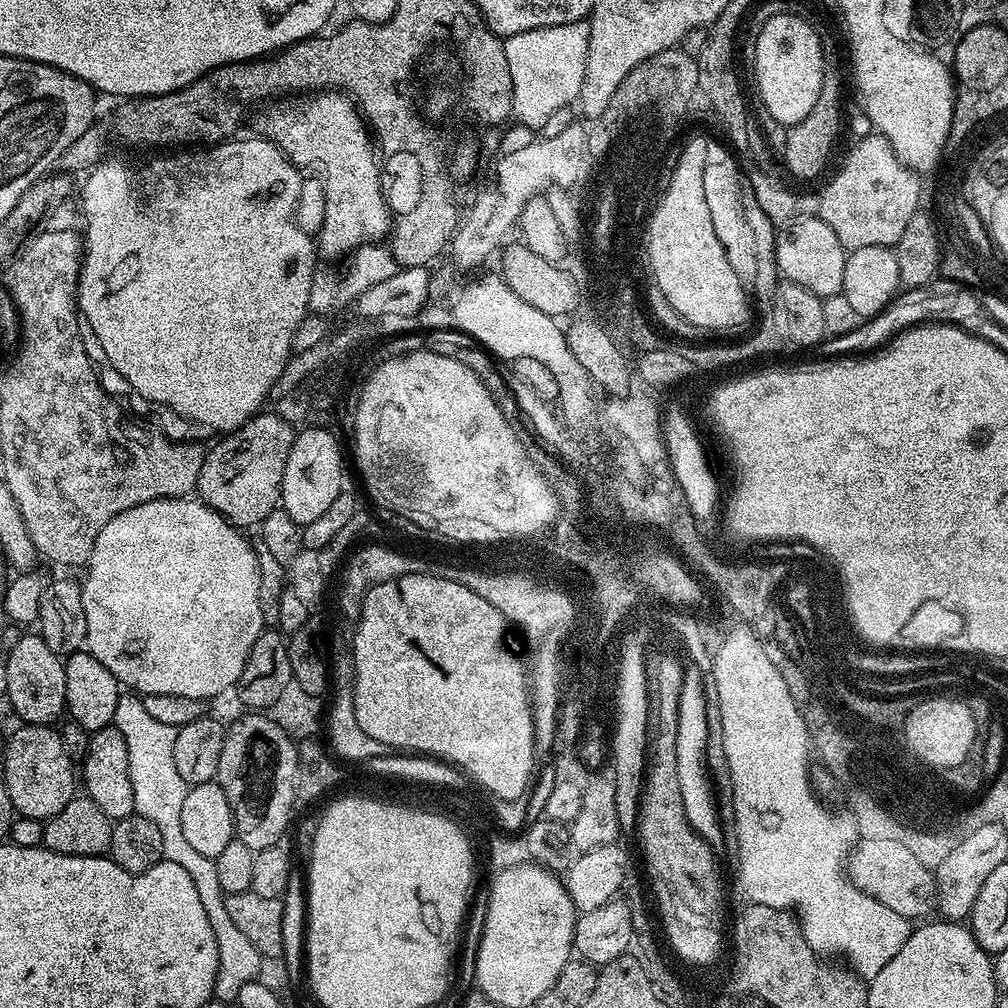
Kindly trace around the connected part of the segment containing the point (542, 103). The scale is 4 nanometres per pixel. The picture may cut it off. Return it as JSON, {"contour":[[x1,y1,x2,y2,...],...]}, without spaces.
{"contour":[[587,20,526,30,503,41,506,66,512,79,512,116,527,128,539,130,555,112,575,101,586,74,586,54,590,42]]}

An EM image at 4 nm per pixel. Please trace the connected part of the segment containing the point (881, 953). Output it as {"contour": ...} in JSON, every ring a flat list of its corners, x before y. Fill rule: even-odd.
{"contour":[[759,640,748,646,744,642,738,646,723,645,718,659,720,676,710,676,710,679,718,690,723,745,729,763,730,782,733,783,734,810,740,816,742,826,742,840,738,847,740,884,748,895,747,899,762,906,795,910,806,942,817,954,828,958,845,956,849,960,845,961,857,976,874,977,886,962,890,962,890,958,894,958,894,954,898,954,898,950,902,950,902,942,906,942,910,931,910,920,856,888,846,875,850,849,858,840,855,819,851,815,837,816,832,810,825,814,816,809,816,804,811,804,808,785,798,778,798,768,794,766,796,740,784,734,790,702,780,694,776,676,768,676,773,669,768,665,763,645]]}

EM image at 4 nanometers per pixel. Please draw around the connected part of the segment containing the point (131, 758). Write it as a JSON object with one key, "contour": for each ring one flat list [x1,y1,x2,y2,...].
{"contour":[[136,694,120,695,112,724,122,730,122,738,126,738,130,782,134,786,135,813,158,826,158,831,162,834,163,859,182,866,182,870,190,874,190,882,194,882,194,890,198,890,202,910,206,910,206,918,210,918,210,930,214,930,214,942,218,942,215,999,235,1001,242,986,260,976,262,958,258,950,254,950,254,942,250,942,250,938,246,938,246,934,242,934,242,930,234,926,230,914,226,914,226,893,218,883,215,860,206,858,206,854,198,854,198,850,193,850,190,841,182,835,182,801,185,800,190,785,174,767,174,738,177,727,158,722,146,710,143,699]]}

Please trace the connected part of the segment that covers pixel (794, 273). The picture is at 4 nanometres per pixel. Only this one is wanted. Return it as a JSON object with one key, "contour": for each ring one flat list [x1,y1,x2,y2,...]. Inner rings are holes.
{"contour":[[819,215,798,220,777,235,776,266,785,281,804,287,818,297,843,293,846,249,838,242,838,234,834,234]]}

